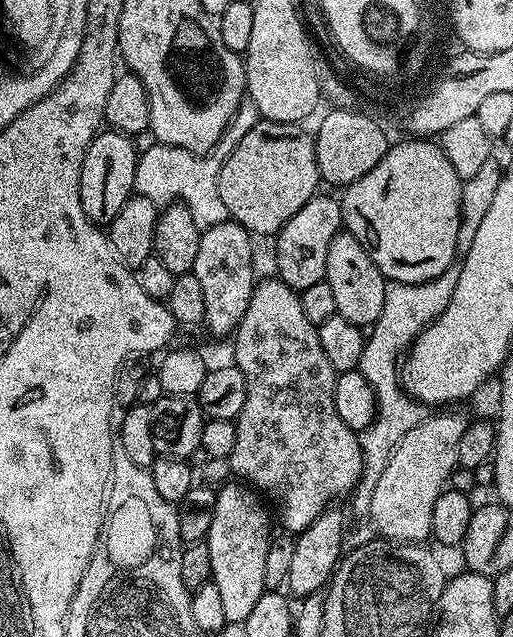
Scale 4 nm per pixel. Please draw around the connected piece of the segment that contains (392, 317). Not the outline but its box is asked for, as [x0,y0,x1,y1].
[349,265,459,516]

